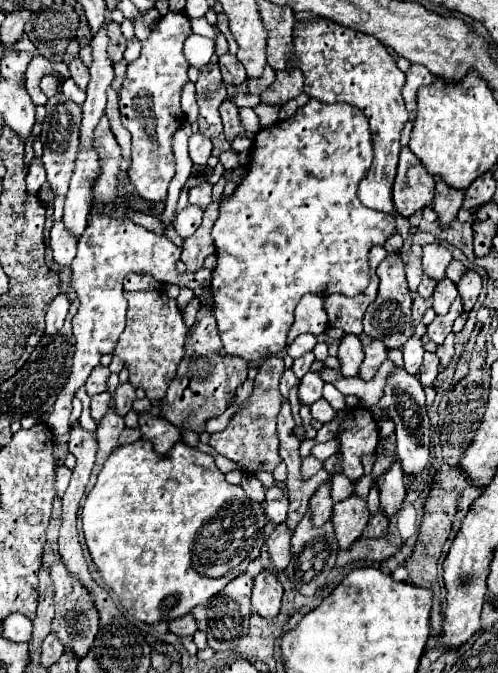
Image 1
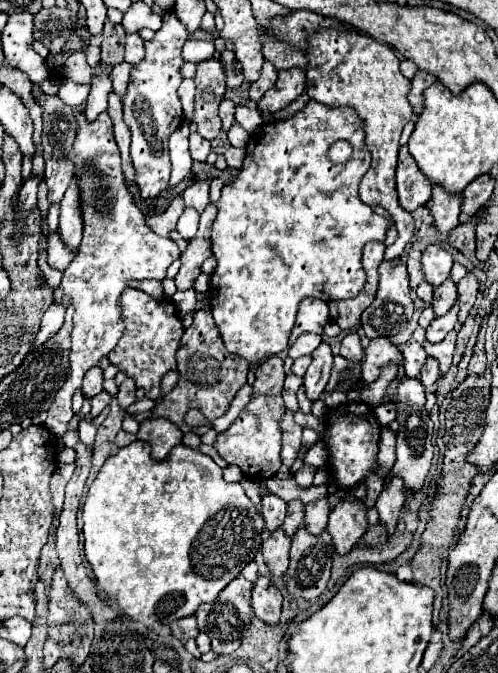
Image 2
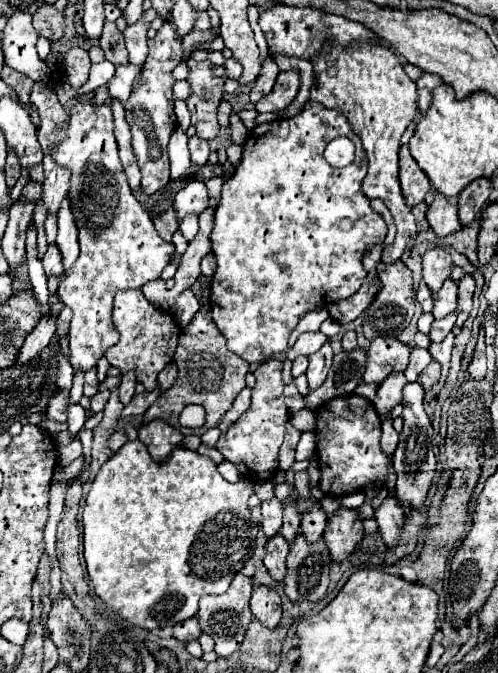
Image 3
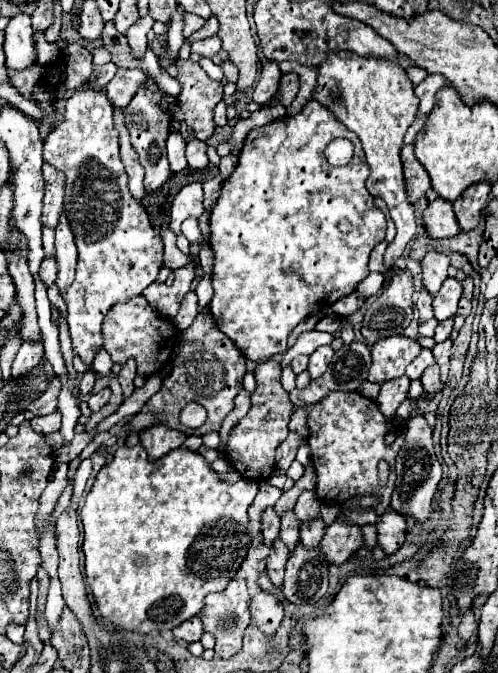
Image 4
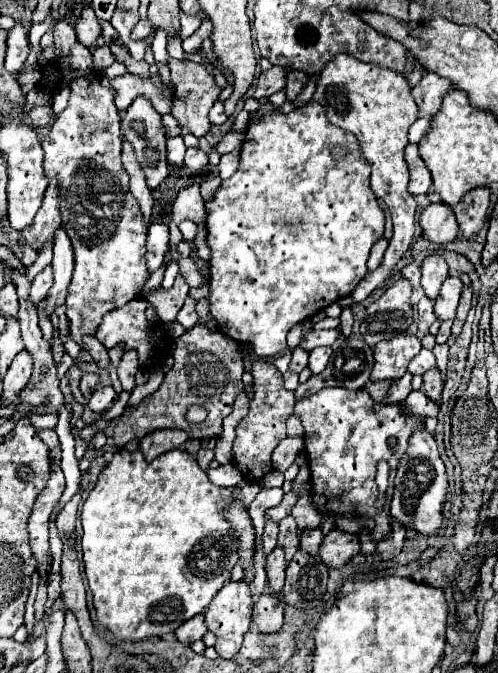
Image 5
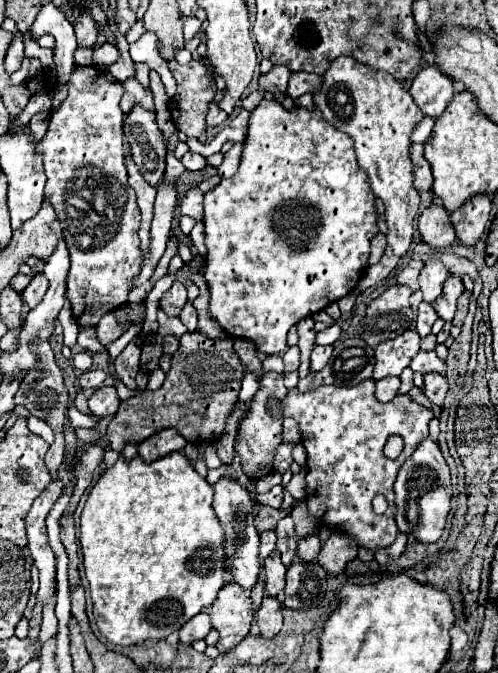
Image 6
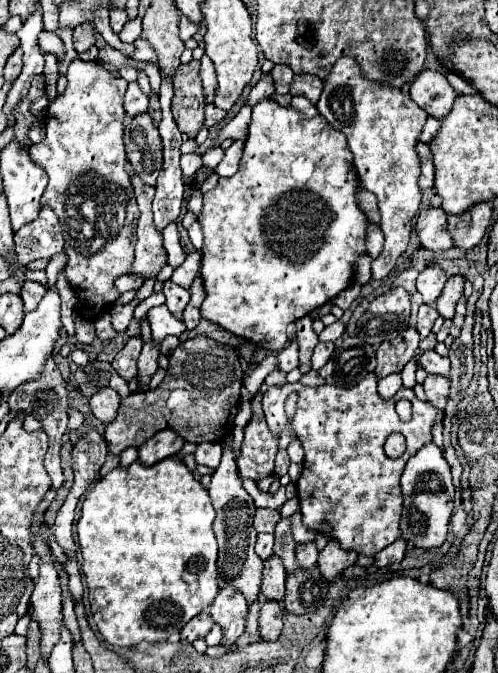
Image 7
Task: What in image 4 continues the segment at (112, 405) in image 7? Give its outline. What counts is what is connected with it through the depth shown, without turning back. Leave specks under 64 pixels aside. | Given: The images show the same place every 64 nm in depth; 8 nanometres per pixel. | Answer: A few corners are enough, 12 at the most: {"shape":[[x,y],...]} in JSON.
{"shape":[[110,388],[92,394],[90,410],[98,410],[108,402]]}

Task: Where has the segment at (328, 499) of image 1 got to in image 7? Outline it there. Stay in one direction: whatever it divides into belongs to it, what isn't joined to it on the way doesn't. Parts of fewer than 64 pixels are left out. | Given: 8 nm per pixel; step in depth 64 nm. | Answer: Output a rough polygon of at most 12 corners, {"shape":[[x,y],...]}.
{"shape":[[314,542],[296,546],[300,568],[312,568],[318,560]]}

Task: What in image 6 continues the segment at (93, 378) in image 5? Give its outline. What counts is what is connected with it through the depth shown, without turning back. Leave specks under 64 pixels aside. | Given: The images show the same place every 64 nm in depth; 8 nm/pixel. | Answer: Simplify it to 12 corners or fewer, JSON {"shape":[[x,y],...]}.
{"shape":[[86,370],[78,384],[82,390],[100,388],[106,374],[102,370]]}

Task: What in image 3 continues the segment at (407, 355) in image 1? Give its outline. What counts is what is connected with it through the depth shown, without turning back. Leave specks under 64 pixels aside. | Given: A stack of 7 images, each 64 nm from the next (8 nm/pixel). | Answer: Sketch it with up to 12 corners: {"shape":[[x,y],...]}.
{"shape":[[410,346],[410,364],[404,376],[414,382],[430,364],[426,348]]}

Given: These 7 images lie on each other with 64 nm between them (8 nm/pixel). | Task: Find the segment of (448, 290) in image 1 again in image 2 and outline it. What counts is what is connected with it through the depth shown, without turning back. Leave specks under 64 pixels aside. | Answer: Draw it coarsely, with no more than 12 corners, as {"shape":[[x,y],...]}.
{"shape":[[448,278],[434,288],[434,314],[444,316],[458,300],[456,284]]}

